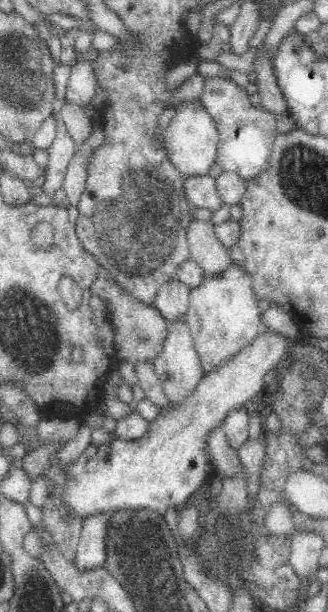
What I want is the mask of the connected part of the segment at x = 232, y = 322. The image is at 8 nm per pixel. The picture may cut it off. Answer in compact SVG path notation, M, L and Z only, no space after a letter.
M231 262L226 272L217 275L204 272L201 283L190 289L185 320L195 350L199 354L203 376L217 369L240 349L247 347L262 331L257 303L258 299L251 285L251 276L245 272L243 266L235 262Z

